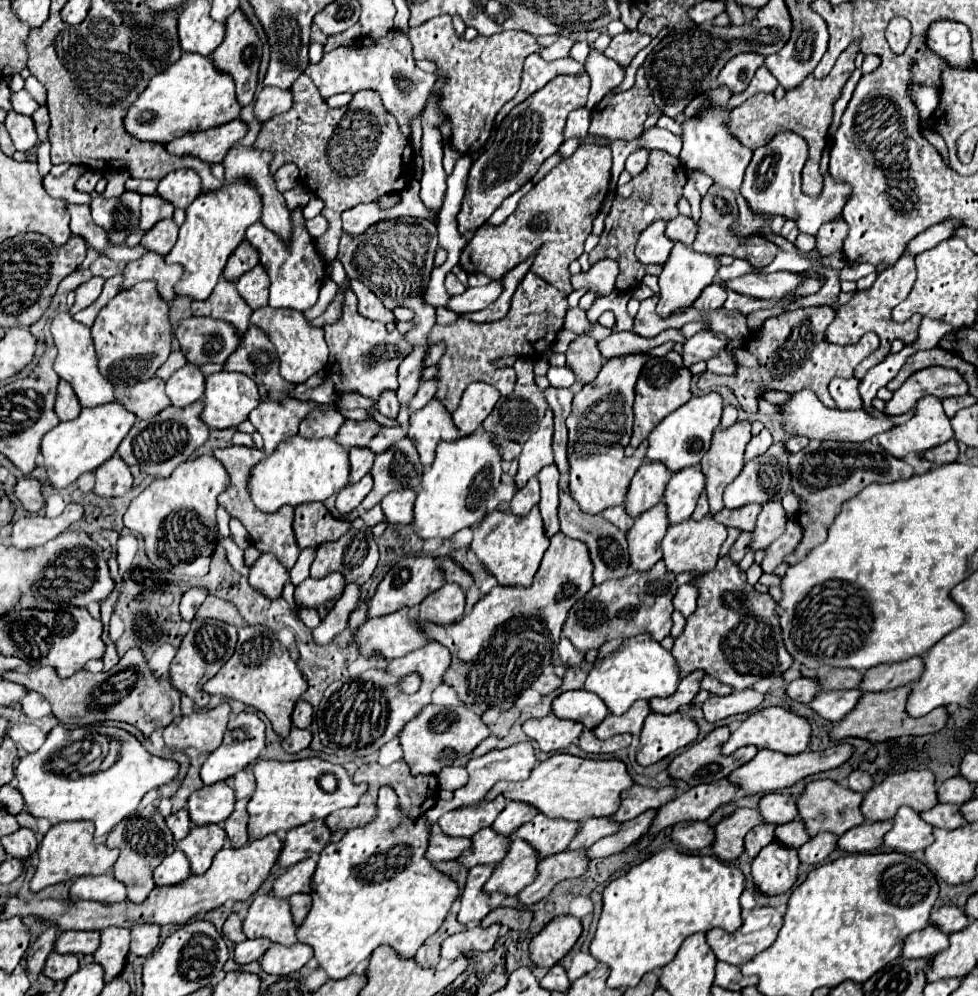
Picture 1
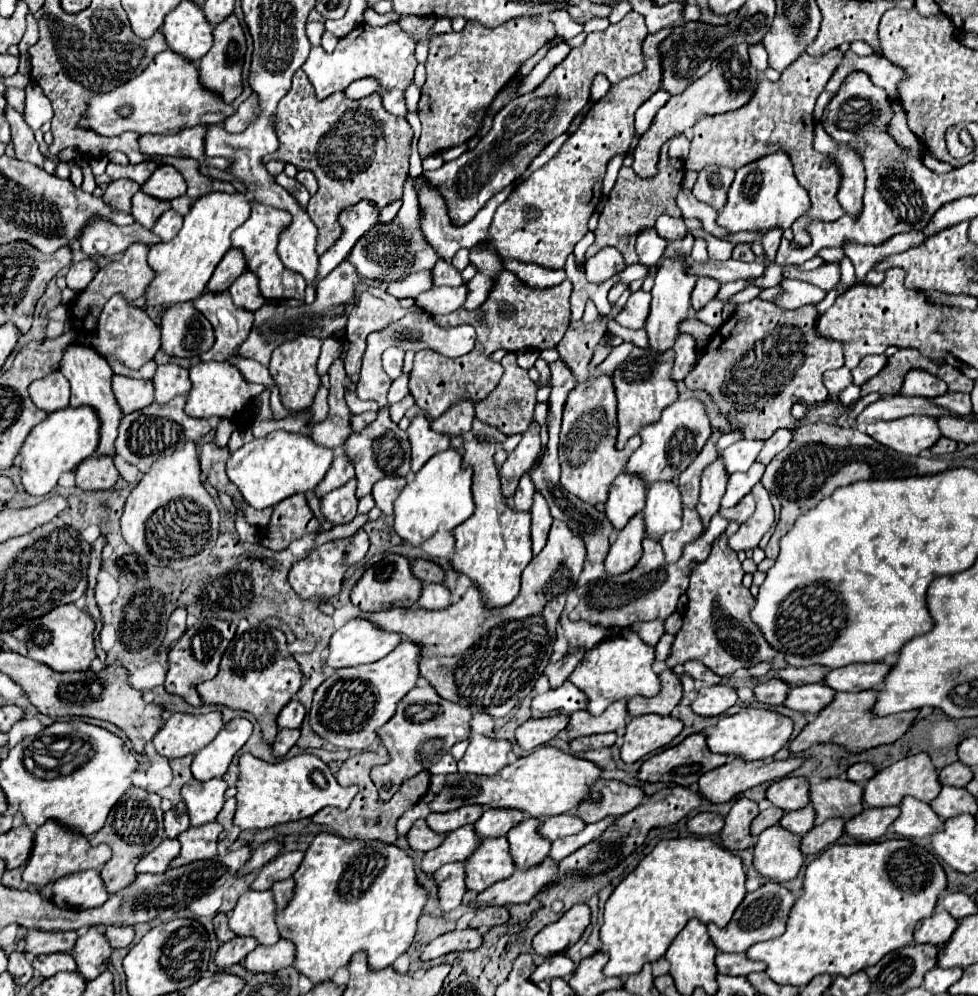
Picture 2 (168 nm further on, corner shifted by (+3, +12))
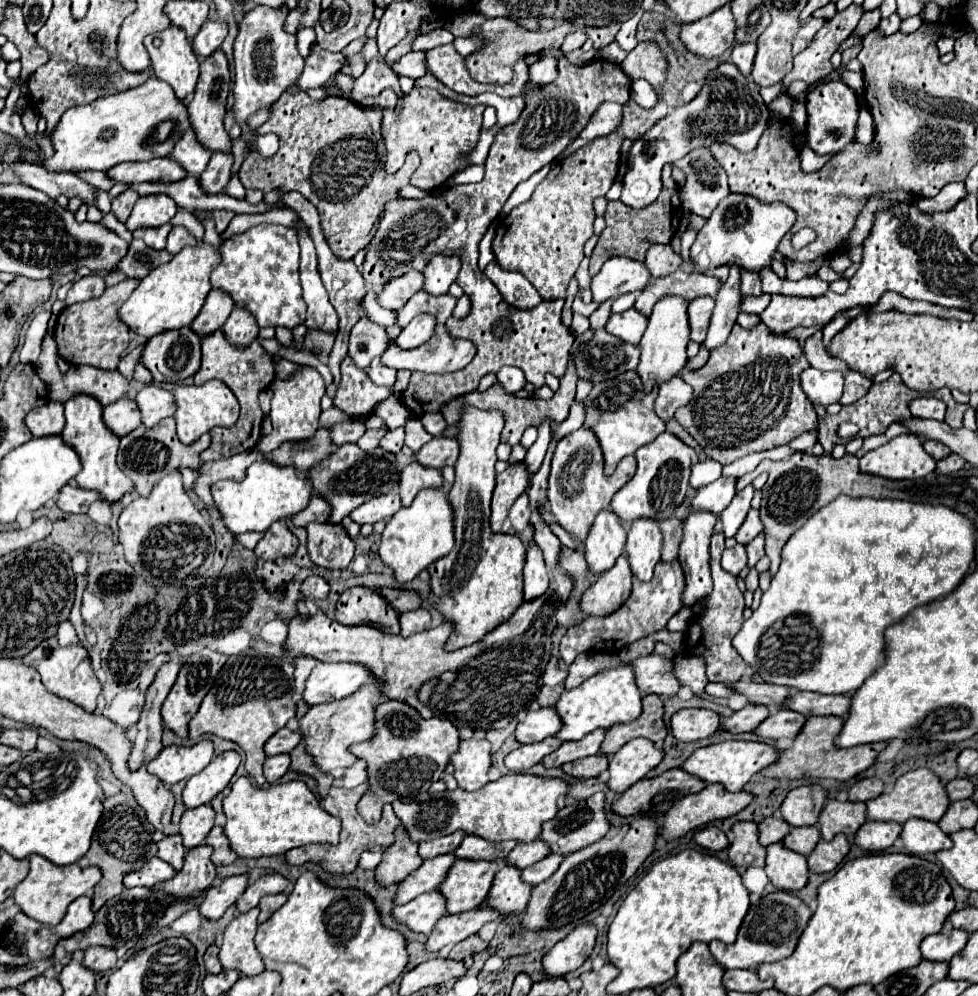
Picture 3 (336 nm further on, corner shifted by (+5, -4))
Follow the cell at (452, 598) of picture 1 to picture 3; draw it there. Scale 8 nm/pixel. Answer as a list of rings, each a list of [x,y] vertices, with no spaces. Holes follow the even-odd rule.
[[[418,608],[418,610],[412,610],[412,612],[400,614],[400,626],[402,626],[400,634],[402,636],[410,636],[410,634],[416,634],[416,632],[428,630],[430,624],[432,624],[432,616],[424,608]]]

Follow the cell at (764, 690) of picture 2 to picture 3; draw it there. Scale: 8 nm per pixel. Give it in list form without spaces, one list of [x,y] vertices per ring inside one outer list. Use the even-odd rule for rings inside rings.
[[[748,704],[746,708],[734,712],[730,718],[726,718],[722,722],[722,728],[730,730],[730,732],[750,732],[758,724],[762,724],[768,718],[768,714],[770,714],[770,710],[766,706],[762,706],[762,704]]]

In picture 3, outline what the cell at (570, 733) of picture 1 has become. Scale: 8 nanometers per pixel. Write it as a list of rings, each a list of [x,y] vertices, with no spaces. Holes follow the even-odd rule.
[[[550,736],[550,738],[544,738],[542,742],[520,746],[520,748],[512,750],[512,752],[506,756],[506,768],[508,768],[510,772],[524,772],[524,770],[528,770],[530,766],[538,764],[546,754],[558,750],[560,744],[562,744],[560,738]]]

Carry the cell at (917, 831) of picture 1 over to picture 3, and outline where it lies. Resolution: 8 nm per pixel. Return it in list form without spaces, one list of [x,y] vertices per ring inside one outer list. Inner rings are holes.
[[[910,818],[902,826],[900,834],[904,848],[908,854],[928,854],[928,852],[938,852],[952,848],[952,840],[948,834],[944,834],[936,822],[930,820],[920,820],[920,818]]]

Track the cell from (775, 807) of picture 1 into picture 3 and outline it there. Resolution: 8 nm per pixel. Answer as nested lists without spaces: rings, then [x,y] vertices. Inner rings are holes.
[[[812,784],[812,786],[800,786],[788,792],[780,806],[782,818],[790,826],[812,826],[818,820],[818,814],[826,802],[826,790]]]

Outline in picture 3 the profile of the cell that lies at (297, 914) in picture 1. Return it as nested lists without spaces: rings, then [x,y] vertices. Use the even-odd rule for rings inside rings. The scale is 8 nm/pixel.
[[[276,894],[276,896],[264,896],[264,900],[260,900],[258,908],[260,908],[260,916],[258,922],[266,922],[284,902],[286,902],[286,894]]]

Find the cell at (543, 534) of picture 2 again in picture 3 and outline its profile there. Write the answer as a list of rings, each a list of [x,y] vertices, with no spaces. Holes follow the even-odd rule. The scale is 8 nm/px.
[[[530,540],[526,566],[524,566],[524,600],[532,600],[544,594],[548,584],[550,584],[550,578],[546,572],[542,550],[540,546],[536,546],[534,540]]]

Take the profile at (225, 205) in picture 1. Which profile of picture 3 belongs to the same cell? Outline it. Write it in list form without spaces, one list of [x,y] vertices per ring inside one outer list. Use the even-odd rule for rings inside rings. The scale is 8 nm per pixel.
[[[198,240],[196,246],[180,250],[168,264],[160,264],[140,282],[140,286],[120,308],[120,318],[124,320],[124,324],[128,324],[128,328],[146,338],[156,336],[164,330],[190,326],[202,310],[206,294],[212,290],[210,274],[216,268],[216,264],[220,264],[220,260],[222,256],[218,248],[204,240]]]

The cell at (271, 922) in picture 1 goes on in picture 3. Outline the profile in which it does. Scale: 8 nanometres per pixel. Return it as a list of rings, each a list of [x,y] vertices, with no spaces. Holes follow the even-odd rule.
[[[252,908],[240,916],[236,916],[226,932],[224,942],[220,946],[220,962],[224,970],[240,970],[244,976],[256,976],[264,972],[264,962],[260,952],[256,950],[254,936],[256,936],[256,918],[260,910]]]

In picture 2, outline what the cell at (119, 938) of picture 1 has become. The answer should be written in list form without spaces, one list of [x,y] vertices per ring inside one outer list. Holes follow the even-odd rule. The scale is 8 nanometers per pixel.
[[[88,928],[80,932],[74,948],[70,950],[78,964],[78,972],[84,980],[94,980],[108,968],[108,958],[112,948],[104,936],[102,928]]]

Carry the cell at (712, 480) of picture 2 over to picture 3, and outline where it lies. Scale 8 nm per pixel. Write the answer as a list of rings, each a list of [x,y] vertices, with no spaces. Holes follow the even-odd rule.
[[[706,510],[692,512],[684,520],[684,540],[680,546],[678,560],[686,574],[686,590],[684,590],[686,606],[692,606],[696,600],[712,592],[708,546],[716,520],[718,520],[716,514]]]

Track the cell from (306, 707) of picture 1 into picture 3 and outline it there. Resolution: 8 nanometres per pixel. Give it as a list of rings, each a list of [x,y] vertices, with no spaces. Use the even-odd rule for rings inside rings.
[[[282,728],[278,730],[264,746],[266,754],[268,756],[274,756],[274,754],[284,754],[284,752],[290,752],[294,746],[298,746],[298,742],[302,740],[302,734],[300,732],[294,732],[290,728]]]

